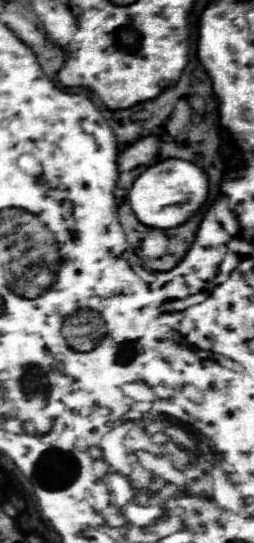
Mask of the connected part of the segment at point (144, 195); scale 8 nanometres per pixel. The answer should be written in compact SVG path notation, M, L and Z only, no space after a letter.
M165 159L147 167L133 183L129 191L129 205L135 217L153 229L173 229L187 223L205 203L209 195L207 173L185 159Z

